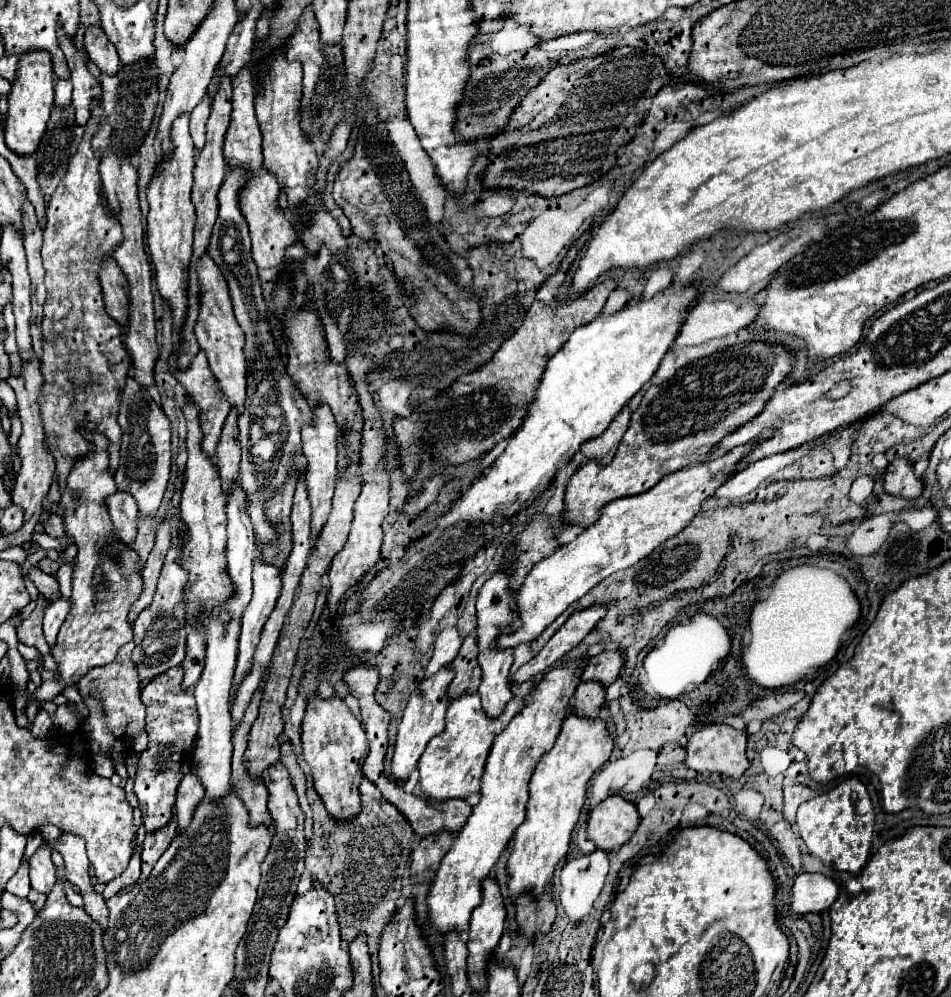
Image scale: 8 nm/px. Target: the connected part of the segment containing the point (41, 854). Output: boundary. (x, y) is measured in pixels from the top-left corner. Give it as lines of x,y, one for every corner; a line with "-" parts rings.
42,841
42,845
36,849
36,853
30,857
30,881
32,889
38,893
50,893
56,883
56,869
50,859
52,847
48,841

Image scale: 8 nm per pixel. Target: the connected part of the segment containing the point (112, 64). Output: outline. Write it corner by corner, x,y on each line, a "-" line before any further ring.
88,27
84,45
88,51
88,57
100,67
102,73
118,73
122,69
122,63
116,55
116,47
108,41
104,31
100,27

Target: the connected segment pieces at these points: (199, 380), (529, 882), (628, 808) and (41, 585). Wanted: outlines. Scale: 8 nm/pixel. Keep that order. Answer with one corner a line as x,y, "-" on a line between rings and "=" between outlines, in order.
198,351
194,357
194,363
185,371
180,371
174,366
170,367
173,376
178,379
178,383
184,387
186,395
194,399
194,403
202,409
200,413
200,423
202,423
202,449
208,455
214,455
216,443
220,439
222,423
230,411
230,403
218,395
218,383
214,379
214,373
208,367
208,359
204,351
=
570,711
562,723
562,731
554,747
540,759
530,779
530,799
526,809
526,821
514,833
514,849
508,859
508,887
510,897
516,899
520,893
542,895
550,881
554,867
568,853
568,843
574,825
578,823
588,781
592,775
610,759
614,739
610,737
602,719
580,717
=
624,797
604,799
598,807
592,809
588,819
588,839
596,843
598,849
612,851
626,843
640,825
640,815
636,805
=
32,567
30,571
30,579
36,583
40,595
48,597
48,599
60,599
60,591
58,591
58,581
54,575
46,575
42,573
38,567

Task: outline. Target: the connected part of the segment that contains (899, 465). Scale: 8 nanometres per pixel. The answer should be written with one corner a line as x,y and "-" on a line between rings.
900,457
888,465
884,475
884,489
890,495
916,499
924,491
924,481
922,477
916,477
914,463
906,457

